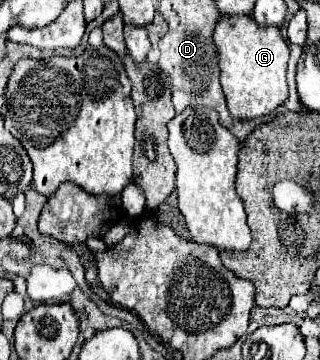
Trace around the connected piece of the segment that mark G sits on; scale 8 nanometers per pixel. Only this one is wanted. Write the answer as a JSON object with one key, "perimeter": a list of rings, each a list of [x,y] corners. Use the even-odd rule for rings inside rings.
{"perimeter":[[[222,16],[220,22],[216,24],[214,30],[214,44],[218,46],[220,52],[220,82],[222,90],[226,96],[228,110],[232,118],[238,120],[254,120],[260,116],[272,114],[278,106],[282,106],[288,98],[288,82],[286,82],[286,72],[288,72],[288,58],[290,58],[290,48],[284,42],[282,34],[278,28],[262,28],[254,22],[254,18],[246,16]]]}

